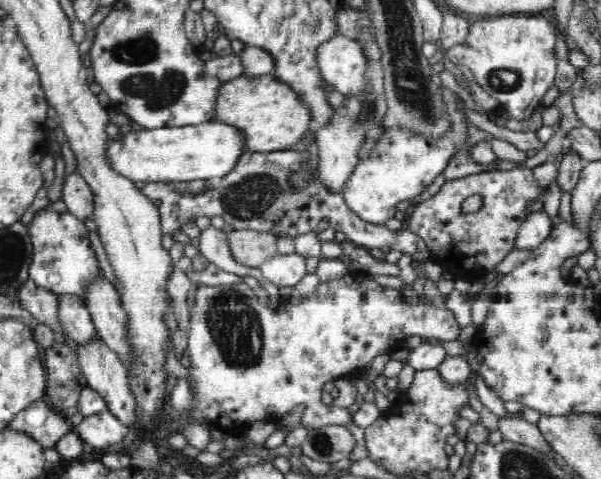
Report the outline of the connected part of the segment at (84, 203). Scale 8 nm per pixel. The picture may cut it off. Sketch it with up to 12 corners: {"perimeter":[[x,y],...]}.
{"perimeter":[[74,170],[64,179],[62,200],[82,222],[92,219],[94,197]]}

